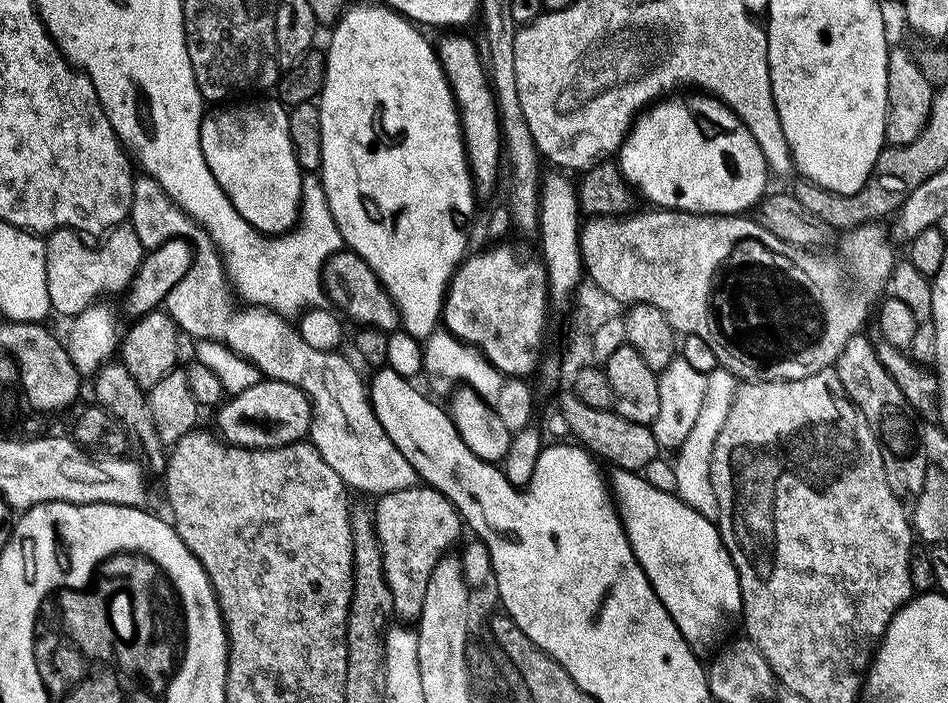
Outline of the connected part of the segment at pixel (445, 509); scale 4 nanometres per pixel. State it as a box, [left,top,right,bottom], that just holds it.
[374,486,466,622]

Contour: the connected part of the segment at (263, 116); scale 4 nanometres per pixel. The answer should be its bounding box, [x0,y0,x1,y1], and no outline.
[200,99,305,236]

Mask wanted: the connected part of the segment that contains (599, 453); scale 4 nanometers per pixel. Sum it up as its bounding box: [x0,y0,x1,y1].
[560,394,662,473]

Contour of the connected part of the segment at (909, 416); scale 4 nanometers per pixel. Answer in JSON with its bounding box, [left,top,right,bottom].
[834,334,930,502]

